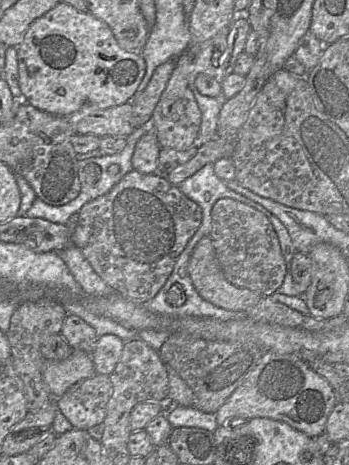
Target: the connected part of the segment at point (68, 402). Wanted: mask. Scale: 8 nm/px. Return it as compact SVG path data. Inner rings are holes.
M95 373L69 387L56 405L74 429L87 431L102 424L111 392L109 375Z

